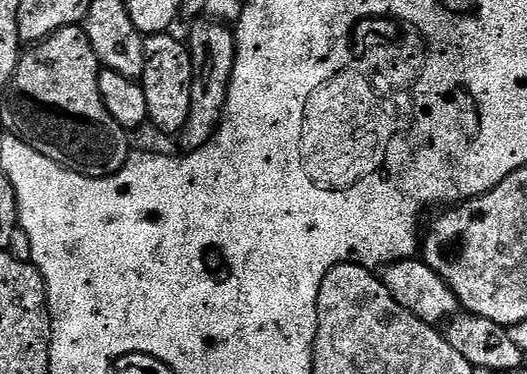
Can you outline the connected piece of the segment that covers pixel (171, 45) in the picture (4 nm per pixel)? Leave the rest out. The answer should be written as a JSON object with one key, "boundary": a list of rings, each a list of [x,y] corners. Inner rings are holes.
{"boundary":[[[160,34],[144,39],[145,70],[141,83],[145,90],[145,102],[149,102],[147,115],[150,127],[159,132],[178,134],[189,118],[189,94],[193,86],[191,49],[172,34]]]}

